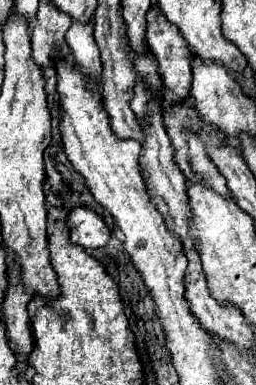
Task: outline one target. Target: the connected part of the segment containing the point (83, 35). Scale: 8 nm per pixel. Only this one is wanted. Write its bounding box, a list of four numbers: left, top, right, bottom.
[65,21,101,83]

